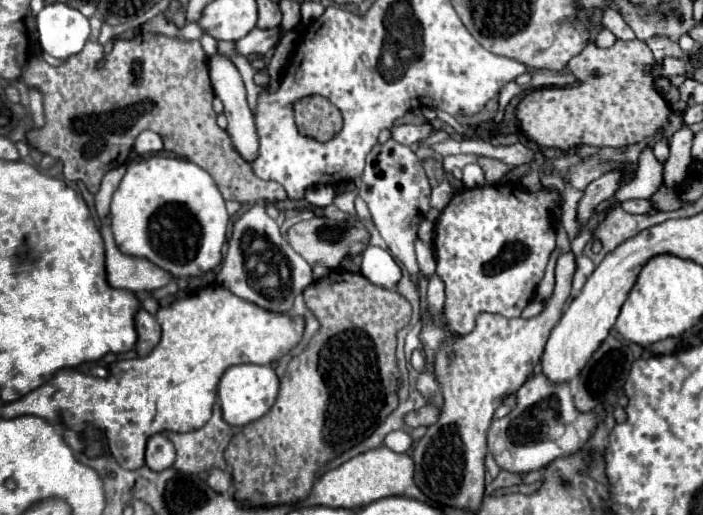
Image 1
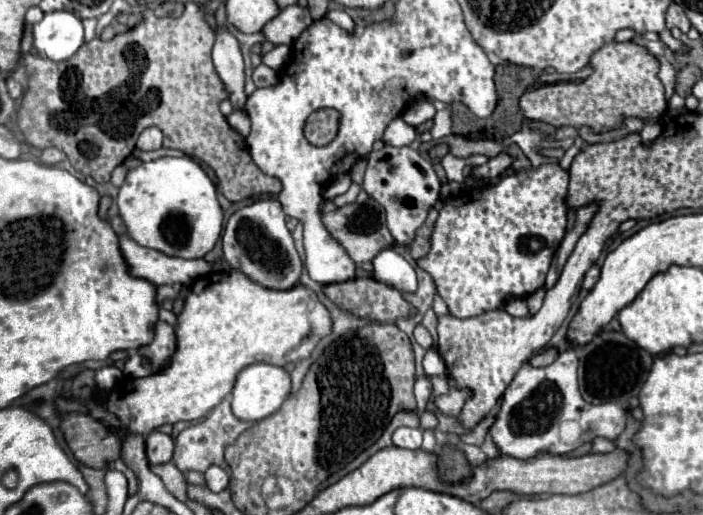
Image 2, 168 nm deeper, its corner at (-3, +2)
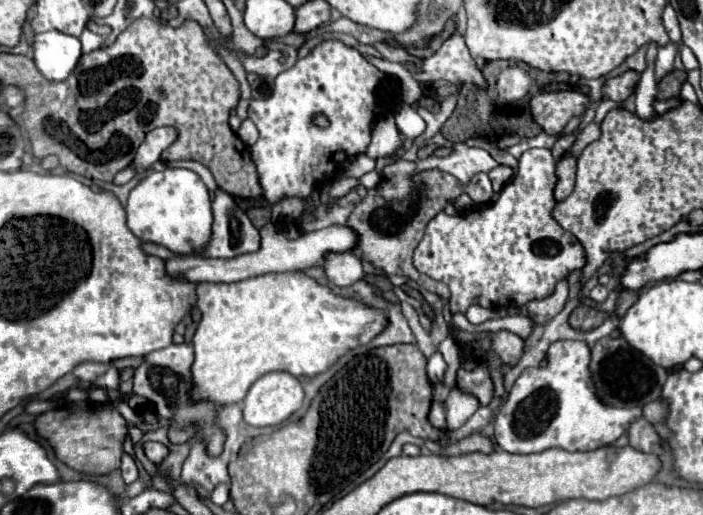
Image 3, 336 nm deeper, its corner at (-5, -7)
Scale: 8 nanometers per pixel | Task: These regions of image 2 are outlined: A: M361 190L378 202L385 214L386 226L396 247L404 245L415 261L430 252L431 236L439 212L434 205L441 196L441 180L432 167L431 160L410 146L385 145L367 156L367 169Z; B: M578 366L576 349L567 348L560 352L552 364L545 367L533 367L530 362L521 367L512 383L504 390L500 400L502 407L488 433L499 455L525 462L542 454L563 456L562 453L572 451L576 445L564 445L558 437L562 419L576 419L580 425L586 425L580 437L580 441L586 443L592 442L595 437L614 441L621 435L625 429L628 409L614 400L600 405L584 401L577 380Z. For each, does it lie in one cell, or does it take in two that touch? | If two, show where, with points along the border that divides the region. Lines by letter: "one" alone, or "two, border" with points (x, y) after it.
A: two, border (433, 207), (427, 213), (425, 221), (417, 229), (415, 237), (407, 249)
B: one

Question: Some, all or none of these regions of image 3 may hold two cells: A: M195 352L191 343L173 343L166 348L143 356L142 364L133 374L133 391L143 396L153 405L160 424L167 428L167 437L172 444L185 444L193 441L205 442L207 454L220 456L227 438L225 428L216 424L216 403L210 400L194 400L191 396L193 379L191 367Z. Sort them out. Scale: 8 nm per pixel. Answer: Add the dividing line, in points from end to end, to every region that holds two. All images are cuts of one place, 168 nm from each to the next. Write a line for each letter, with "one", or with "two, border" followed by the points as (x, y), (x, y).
A: one

